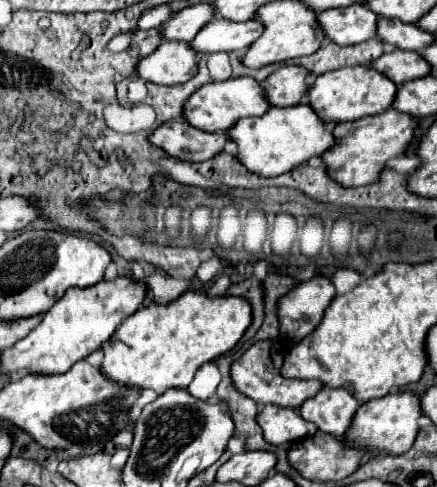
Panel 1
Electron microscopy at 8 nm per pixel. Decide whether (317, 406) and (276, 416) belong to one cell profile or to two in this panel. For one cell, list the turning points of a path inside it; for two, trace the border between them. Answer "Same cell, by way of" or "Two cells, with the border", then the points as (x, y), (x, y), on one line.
Two cells, with the border (298, 409), (298, 413), (301, 413), (301, 416), (305, 418), (306, 421), (313, 422), (314, 425), (317, 425), (318, 431)

